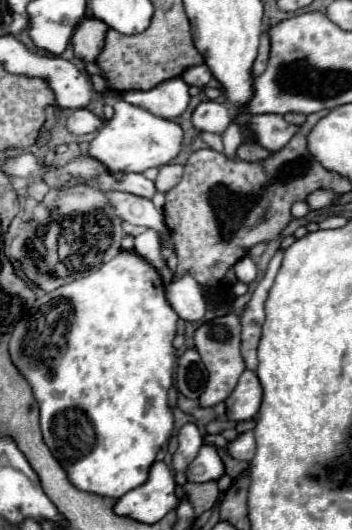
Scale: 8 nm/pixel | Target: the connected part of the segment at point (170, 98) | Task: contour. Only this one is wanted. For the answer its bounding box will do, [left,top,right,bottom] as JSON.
[122,77,190,119]

